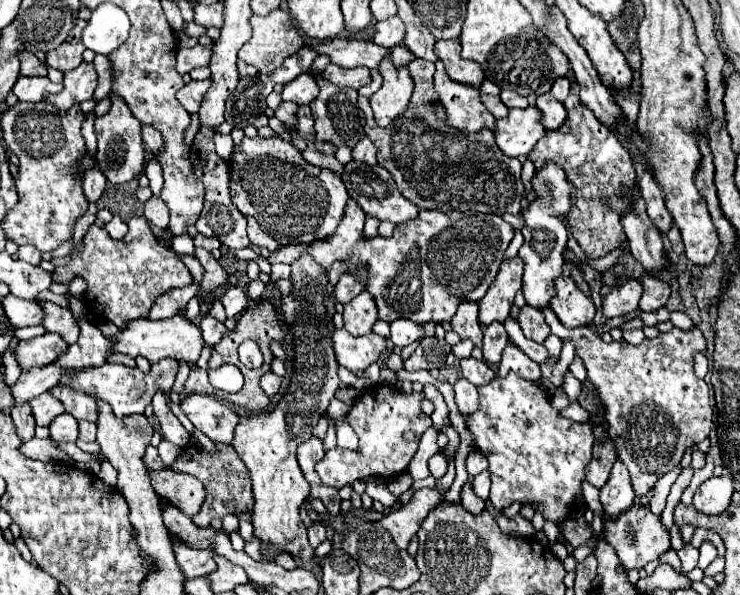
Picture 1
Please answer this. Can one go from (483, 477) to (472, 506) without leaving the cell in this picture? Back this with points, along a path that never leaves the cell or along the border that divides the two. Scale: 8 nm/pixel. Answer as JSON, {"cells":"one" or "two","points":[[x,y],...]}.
{"cells":"two","points":[[471,483],[473,486],[473,491],[482,500],[485,501]]}

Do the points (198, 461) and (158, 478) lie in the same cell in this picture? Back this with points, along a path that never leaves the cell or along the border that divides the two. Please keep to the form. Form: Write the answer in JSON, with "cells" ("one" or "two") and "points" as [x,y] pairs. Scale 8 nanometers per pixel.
{"cells":"two","points":[[169,468],[172,472],[188,473],[195,476],[204,485],[205,502],[202,504],[200,511],[194,517],[191,517]]}

